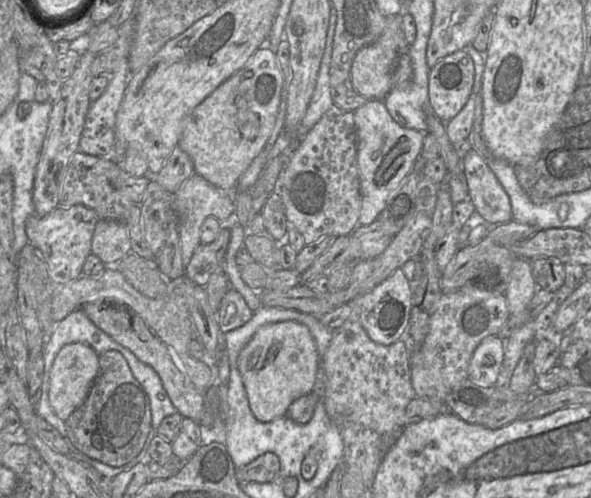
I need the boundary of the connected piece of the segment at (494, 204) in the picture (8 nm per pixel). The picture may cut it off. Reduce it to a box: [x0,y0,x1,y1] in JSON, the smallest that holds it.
[462,149,512,226]

